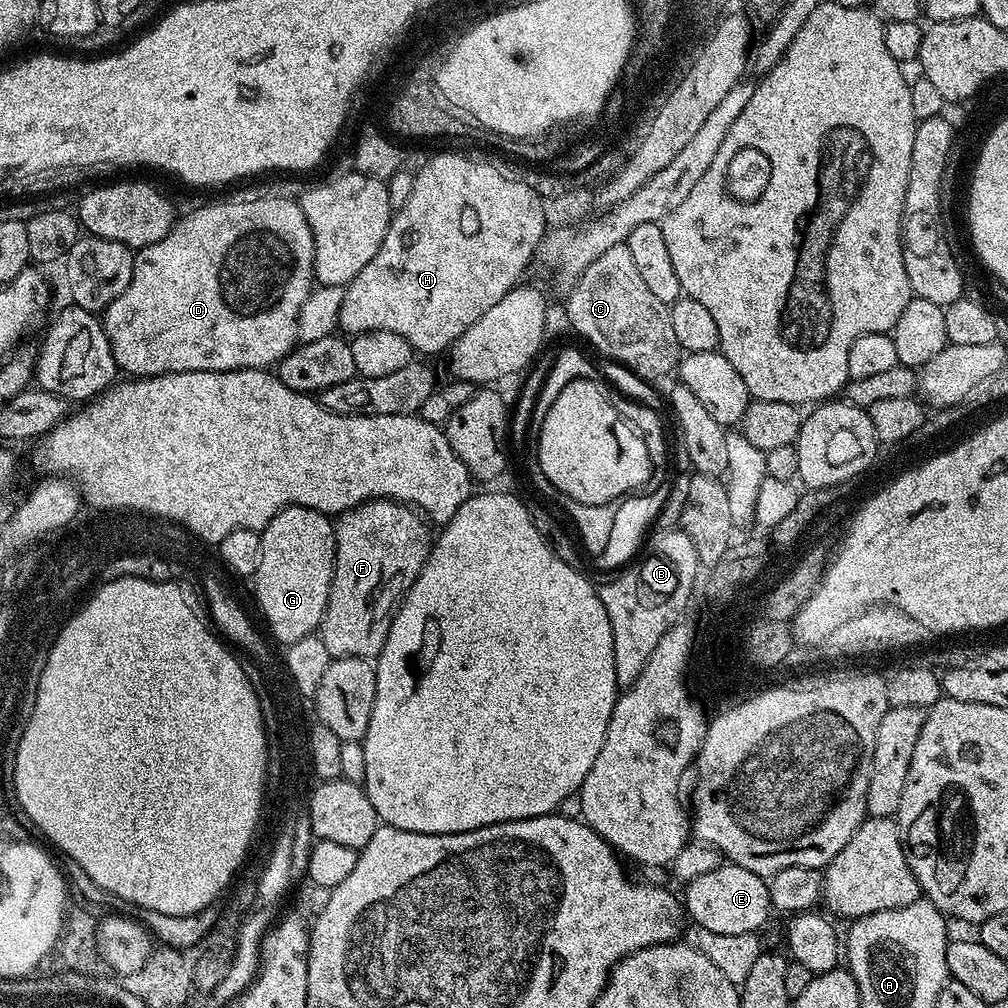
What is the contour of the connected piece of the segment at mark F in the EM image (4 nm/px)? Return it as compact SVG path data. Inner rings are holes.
M368 500L339 513L334 527L336 561L332 567L332 585L318 634L322 642L326 642L326 650L334 658L353 656L372 660L380 655L386 634L392 625L393 613L400 607L401 600L427 562L434 540L431 535L428 537L429 525L425 517L417 509L399 504L397 500Z

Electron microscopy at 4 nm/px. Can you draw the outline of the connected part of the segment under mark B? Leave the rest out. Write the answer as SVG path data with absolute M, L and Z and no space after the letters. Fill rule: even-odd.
M679 530L670 532L653 531L647 537L642 551L621 571L613 575L609 584L600 584L598 591L602 606L606 606L606 618L610 618L610 626L614 634L614 670L616 671L616 682L621 689L628 688L642 674L650 654L654 654L654 646L670 630L672 625L681 619L684 607L692 596L692 587L697 587L696 571L701 571L702 565L698 554L694 550L694 542L686 533Z

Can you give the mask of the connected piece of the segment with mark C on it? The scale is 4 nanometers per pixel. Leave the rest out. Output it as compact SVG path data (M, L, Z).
M627 243L610 246L602 258L598 258L582 273L580 279L572 285L568 296L568 320L572 328L580 336L585 336L598 351L601 357L609 361L624 364L630 371L636 372L642 379L659 382L663 376L677 371L682 359L682 349L678 337L674 334L674 326L670 322L670 307L662 303L638 275L634 266L634 258L630 254Z

